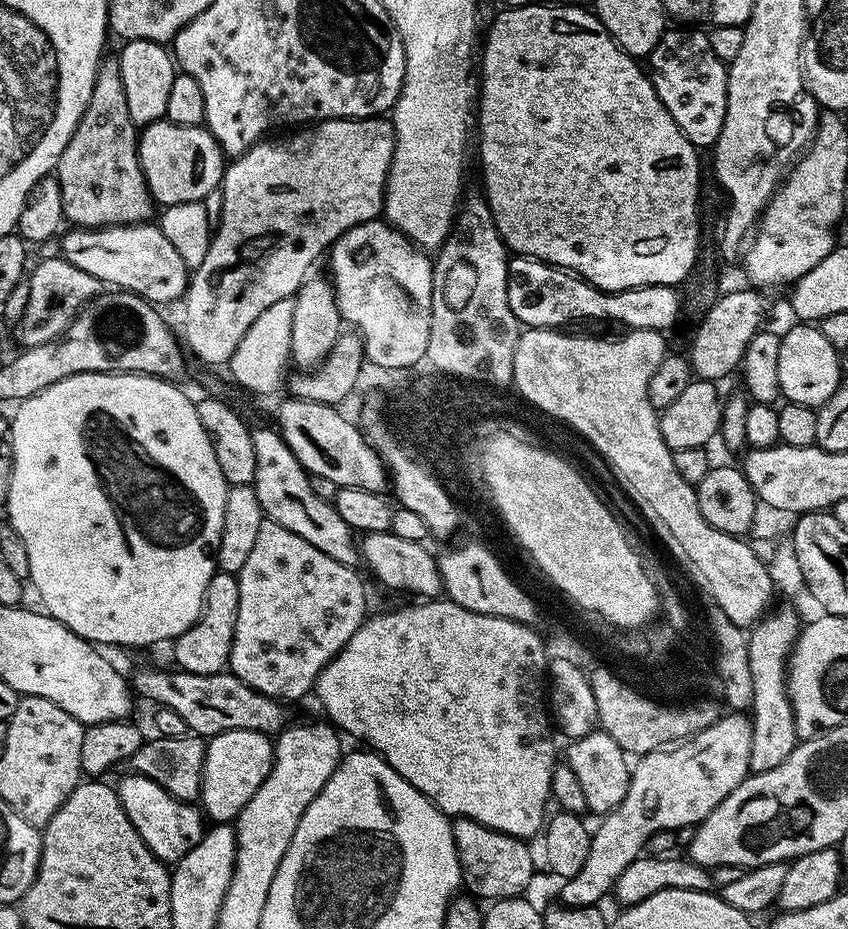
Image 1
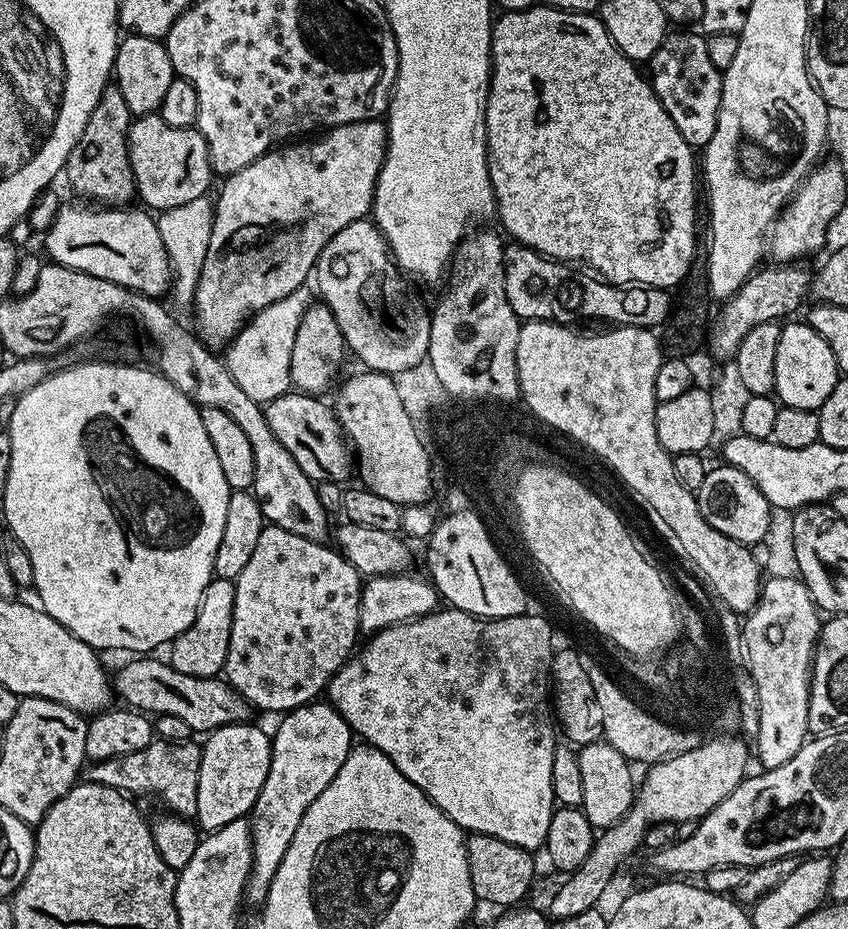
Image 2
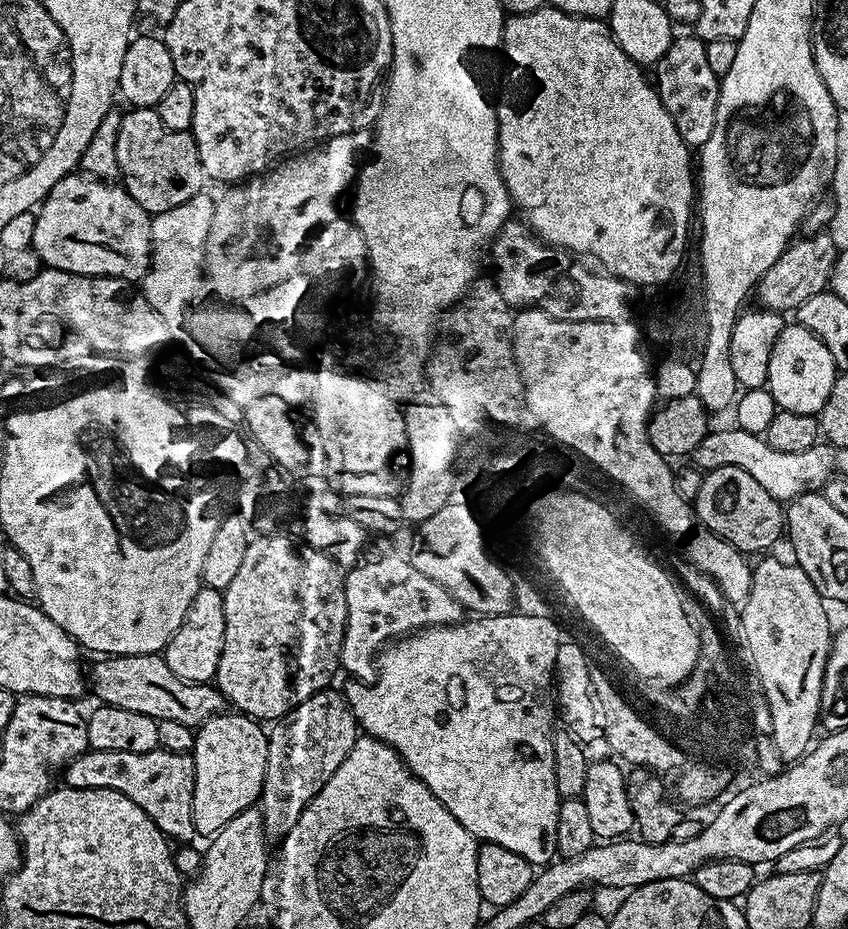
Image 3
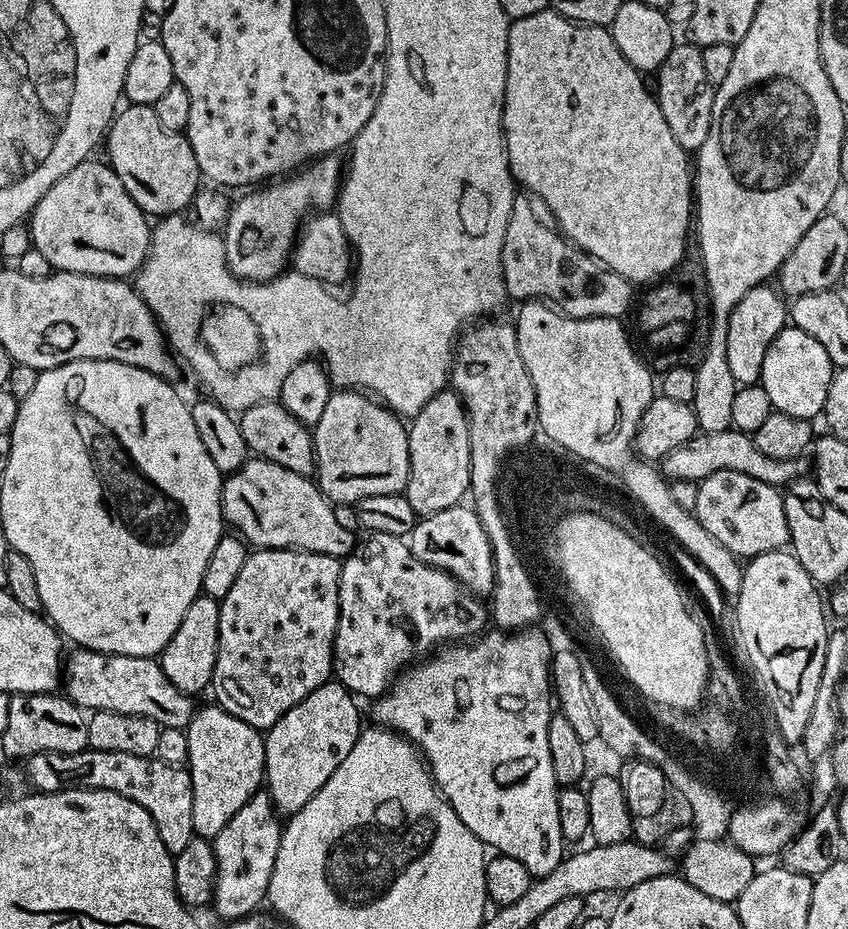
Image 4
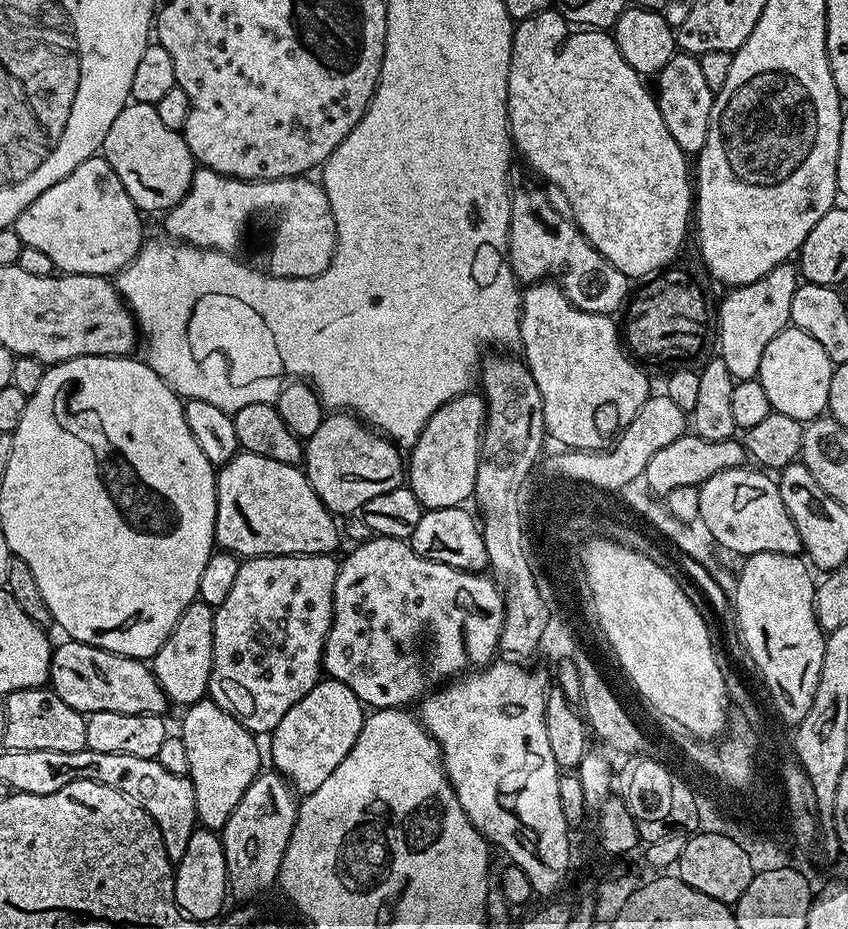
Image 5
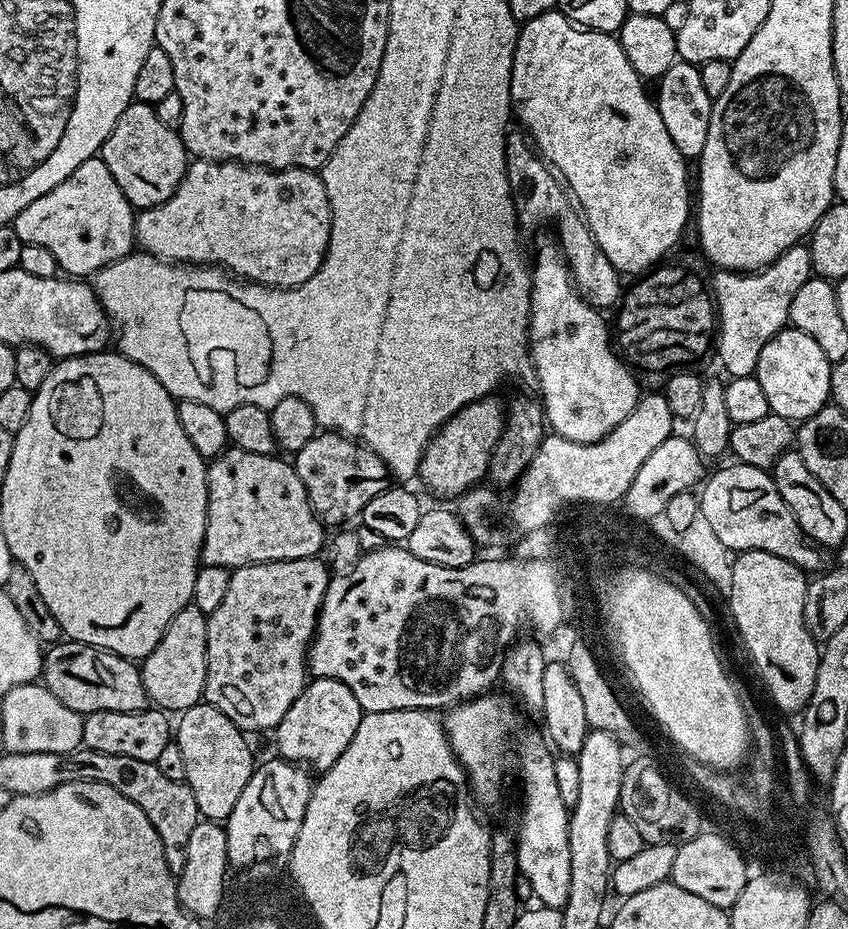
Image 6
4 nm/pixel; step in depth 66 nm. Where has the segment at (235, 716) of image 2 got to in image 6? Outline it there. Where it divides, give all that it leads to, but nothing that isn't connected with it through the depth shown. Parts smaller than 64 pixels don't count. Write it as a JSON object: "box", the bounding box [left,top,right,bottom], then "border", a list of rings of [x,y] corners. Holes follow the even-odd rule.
{"box":[42,640,150,714],"border":[[[77,640],[57,642],[43,653],[42,683],[54,698],[66,702],[70,710],[81,714],[98,710],[141,712],[150,704],[139,667],[133,661]]]}

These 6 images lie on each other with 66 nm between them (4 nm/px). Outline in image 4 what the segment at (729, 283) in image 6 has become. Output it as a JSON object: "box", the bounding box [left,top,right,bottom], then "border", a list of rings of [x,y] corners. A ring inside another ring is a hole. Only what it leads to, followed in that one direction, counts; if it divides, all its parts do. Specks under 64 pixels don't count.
{"box":[726,283,790,385],"border":[[[767,283],[750,290],[736,306],[729,318],[726,337],[726,362],[730,362],[730,374],[734,374],[737,385],[760,383],[762,362],[770,342],[786,327],[790,320],[790,308],[785,297]]]}

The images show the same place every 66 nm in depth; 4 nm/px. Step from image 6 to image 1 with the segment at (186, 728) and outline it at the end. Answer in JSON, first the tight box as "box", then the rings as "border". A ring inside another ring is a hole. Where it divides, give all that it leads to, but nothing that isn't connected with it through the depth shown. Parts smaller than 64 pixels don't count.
{"box":[199,730,273,821],"border":[[[230,730],[207,741],[199,803],[209,821],[235,821],[246,802],[258,794],[258,786],[266,782],[272,769],[273,747],[273,741],[265,733],[254,730]]]}

